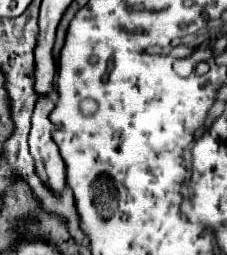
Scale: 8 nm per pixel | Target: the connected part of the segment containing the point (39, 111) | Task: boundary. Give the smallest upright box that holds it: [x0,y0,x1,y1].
[30,96,66,192]

